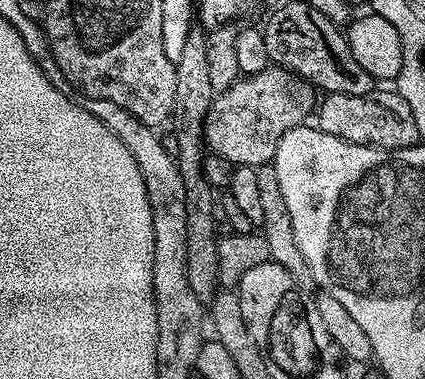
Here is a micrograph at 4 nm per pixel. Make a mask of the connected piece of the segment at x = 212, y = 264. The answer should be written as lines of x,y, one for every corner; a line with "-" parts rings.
195,28
188,32
188,40
180,60
174,63
176,72
176,100
173,117
178,118
178,150
176,161
178,171
184,180
184,216
186,217
186,271
188,284
196,292
199,302
209,304
220,293
218,273
220,272
220,252
218,239
220,223
214,218
216,209
216,190
208,184
204,176
202,160
204,157
204,123
206,114
213,104
216,91
208,80
207,31

